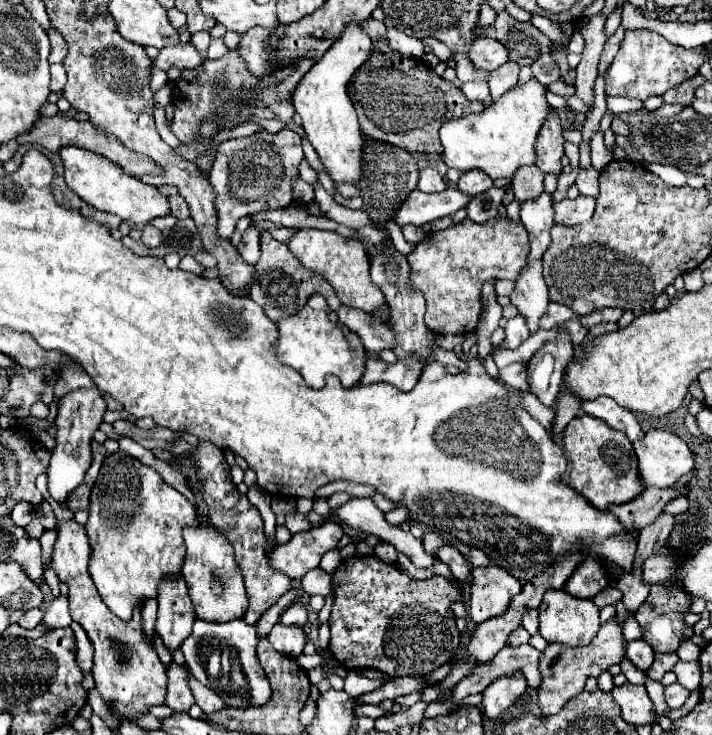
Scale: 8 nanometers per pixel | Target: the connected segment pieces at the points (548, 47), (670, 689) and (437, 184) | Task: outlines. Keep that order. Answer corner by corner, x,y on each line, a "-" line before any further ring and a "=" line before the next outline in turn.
507,11
497,15
495,25
485,29
485,35
501,41
509,51
509,59
519,63
521,67
531,65
539,55
551,53
555,47
555,43
537,27
533,27
531,23
515,21
507,15
=
671,683
665,687
665,701
667,701
667,705
671,705
675,709
681,707
687,697
689,697
689,691
679,683
=
425,167
419,175
419,189
425,193
435,193
435,191
443,191
447,187
447,183
443,181
443,177
439,175
437,169
433,167

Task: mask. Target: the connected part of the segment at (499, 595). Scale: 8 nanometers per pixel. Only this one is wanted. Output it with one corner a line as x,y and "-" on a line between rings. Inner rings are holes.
497,565
475,567
471,575
473,583
469,619
475,623
483,623
495,615
501,615
507,609
509,599
523,587
519,579
509,575
505,569
499,569

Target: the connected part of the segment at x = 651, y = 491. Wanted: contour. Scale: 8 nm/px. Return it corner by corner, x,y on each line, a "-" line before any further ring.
687,483
685,485
677,485
677,487
647,487
639,497
635,497
629,503
623,505
611,505
609,511
613,515
619,517
619,521
627,527
627,529
643,529
647,525
651,525
655,521
655,517
663,511
663,507
679,497
687,493

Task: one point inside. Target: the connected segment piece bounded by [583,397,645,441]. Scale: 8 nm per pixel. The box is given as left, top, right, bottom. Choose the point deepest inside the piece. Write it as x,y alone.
604,408

